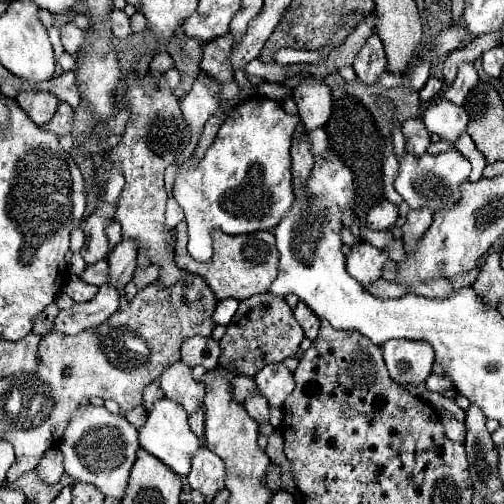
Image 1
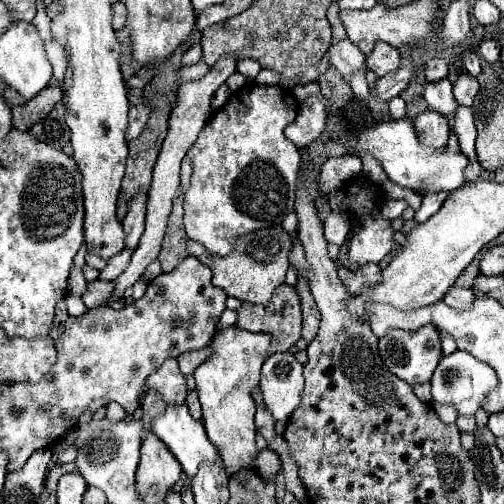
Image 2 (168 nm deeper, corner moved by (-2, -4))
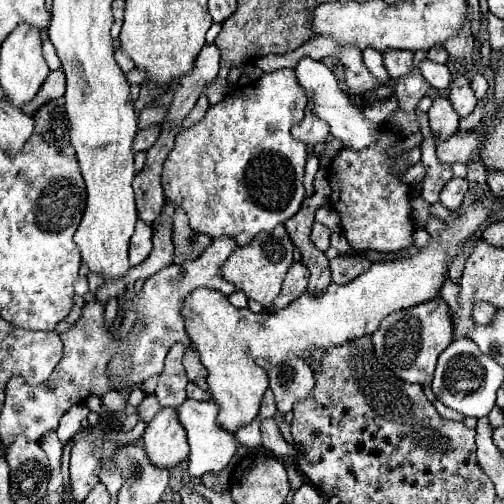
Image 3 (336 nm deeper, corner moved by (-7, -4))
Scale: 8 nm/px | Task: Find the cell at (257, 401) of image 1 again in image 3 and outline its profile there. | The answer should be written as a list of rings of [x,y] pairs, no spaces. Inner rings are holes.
[[[266,418],[260,422],[260,430],[262,430],[262,446],[272,452],[278,458],[288,458],[292,456],[292,446],[284,442],[274,418]]]

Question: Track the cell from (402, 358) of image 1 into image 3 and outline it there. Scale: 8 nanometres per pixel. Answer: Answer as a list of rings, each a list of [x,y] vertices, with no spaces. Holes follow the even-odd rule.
[[[440,298],[386,316],[380,328],[372,334],[374,352],[380,358],[380,362],[386,364],[398,378],[406,382],[416,382],[420,386],[430,386],[436,360],[450,346],[452,340],[454,332],[452,332],[448,306]]]

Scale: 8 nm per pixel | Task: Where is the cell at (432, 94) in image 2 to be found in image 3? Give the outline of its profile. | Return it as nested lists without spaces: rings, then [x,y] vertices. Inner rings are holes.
[[[424,60],[420,64],[420,70],[422,70],[422,76],[428,80],[428,84],[436,90],[446,90],[452,82],[452,76],[450,76],[450,70],[448,66],[442,66],[442,64],[432,64],[430,60]]]

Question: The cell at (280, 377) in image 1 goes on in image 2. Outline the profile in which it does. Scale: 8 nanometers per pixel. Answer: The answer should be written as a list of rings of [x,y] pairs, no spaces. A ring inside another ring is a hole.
[[[291,352],[271,354],[261,368],[261,392],[275,420],[287,420],[301,402],[303,366]]]

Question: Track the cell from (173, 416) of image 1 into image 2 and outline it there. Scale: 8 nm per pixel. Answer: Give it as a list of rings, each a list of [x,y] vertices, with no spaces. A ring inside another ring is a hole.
[[[187,404],[169,406],[163,416],[153,420],[151,432],[167,444],[189,476],[195,476],[201,462],[215,462],[219,458],[219,450],[209,442],[203,422],[189,414]]]

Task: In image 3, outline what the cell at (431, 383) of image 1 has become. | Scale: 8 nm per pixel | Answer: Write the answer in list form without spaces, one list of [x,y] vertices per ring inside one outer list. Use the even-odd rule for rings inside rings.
[[[456,338],[440,354],[432,380],[432,392],[440,402],[472,418],[484,418],[490,414],[490,410],[496,404],[496,392],[500,386],[502,386],[502,366],[496,364],[496,360],[492,360],[490,356],[482,354],[480,348],[476,348],[476,344],[472,344],[472,340],[468,338]]]

